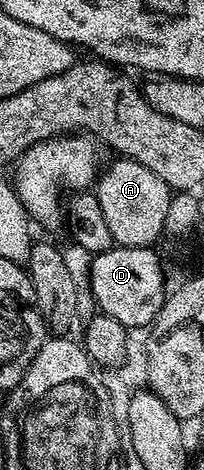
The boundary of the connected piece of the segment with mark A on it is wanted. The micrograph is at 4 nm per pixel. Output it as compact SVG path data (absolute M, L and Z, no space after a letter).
M124 156L116 159L95 183L95 193L103 208L103 220L107 220L107 228L111 228L111 236L117 246L154 245L157 237L165 234L165 221L171 191L151 168L143 168L143 164L134 162Z

